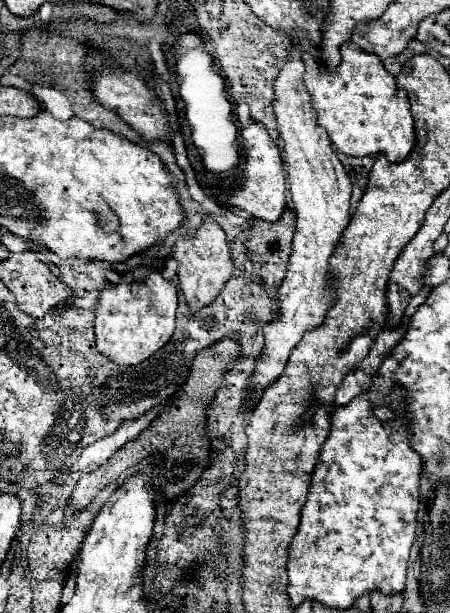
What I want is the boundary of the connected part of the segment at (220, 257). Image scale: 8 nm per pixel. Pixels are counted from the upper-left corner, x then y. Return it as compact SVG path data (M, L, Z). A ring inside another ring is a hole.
M206 217L202 227L198 227L198 231L190 239L182 239L176 243L174 259L178 263L180 289L182 289L184 299L186 299L192 313L198 313L200 309L212 305L212 301L218 297L224 283L230 279L230 275L234 271L234 263L230 261L230 249L226 243L226 235L224 235L222 227L212 217Z

